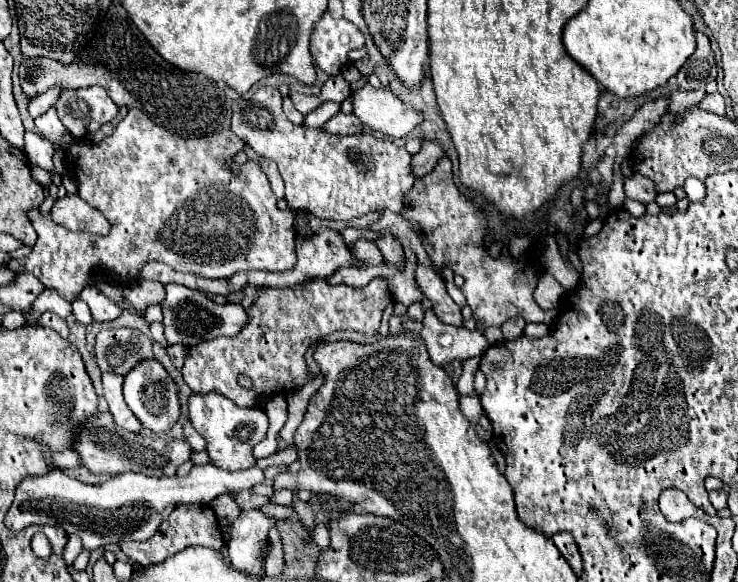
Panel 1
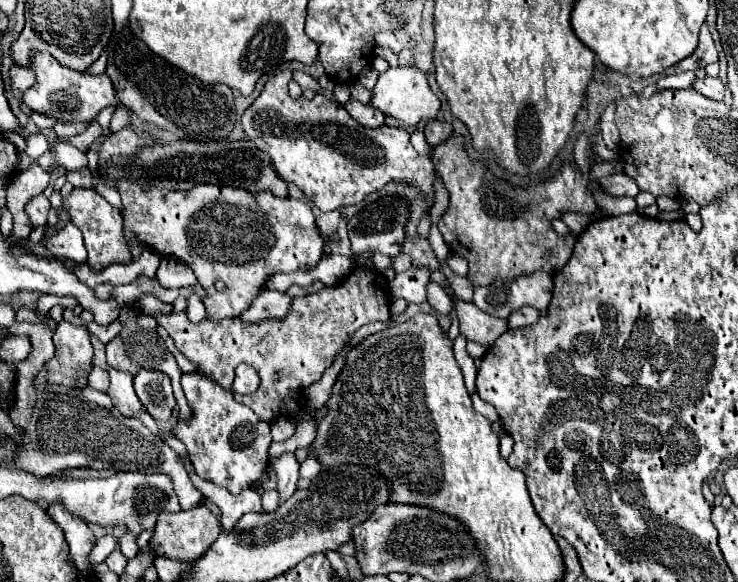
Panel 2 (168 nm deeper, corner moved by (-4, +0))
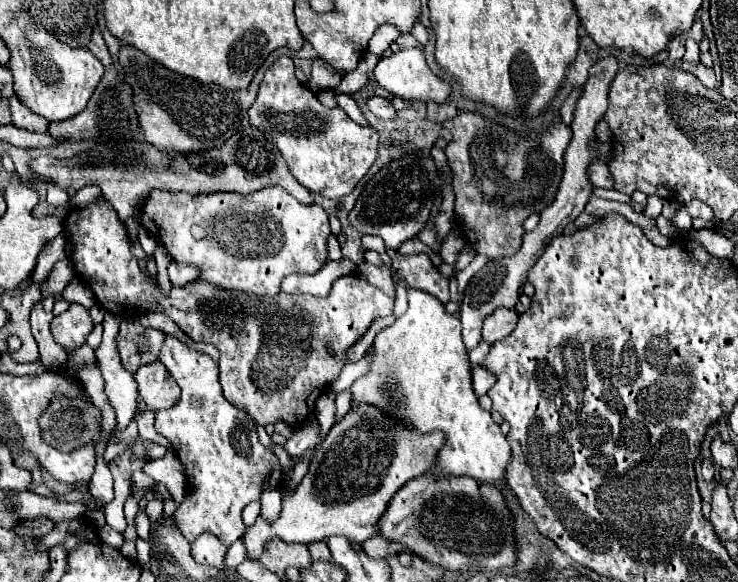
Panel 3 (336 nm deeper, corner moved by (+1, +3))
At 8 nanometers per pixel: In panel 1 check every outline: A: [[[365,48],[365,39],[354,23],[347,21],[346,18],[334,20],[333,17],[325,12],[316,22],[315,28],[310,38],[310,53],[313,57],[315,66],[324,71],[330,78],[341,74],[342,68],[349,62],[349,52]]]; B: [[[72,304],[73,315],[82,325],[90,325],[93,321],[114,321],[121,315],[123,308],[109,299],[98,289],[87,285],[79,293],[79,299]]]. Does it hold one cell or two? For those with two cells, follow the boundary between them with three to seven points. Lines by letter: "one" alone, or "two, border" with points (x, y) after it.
A: one
B: two, border (79, 299), (89, 308), (92, 319)

